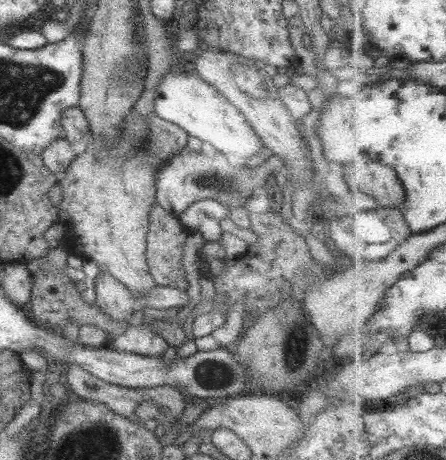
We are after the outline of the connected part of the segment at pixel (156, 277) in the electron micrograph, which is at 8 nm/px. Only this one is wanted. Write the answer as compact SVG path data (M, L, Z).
M153 202L151 212L149 212L149 222L147 226L147 234L145 236L146 248L144 257L148 267L149 276L153 278L155 285L169 286L171 288L178 288L186 290L188 283L181 277L181 252L182 246L190 232L187 227L184 227L177 218L165 214L161 210L161 206Z

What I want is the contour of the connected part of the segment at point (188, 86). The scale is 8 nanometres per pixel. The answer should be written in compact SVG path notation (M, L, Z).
M168 72L157 85L154 94L154 114L176 124L201 143L211 145L216 152L233 152L247 162L263 148L262 142L245 117L219 91L202 78Z

